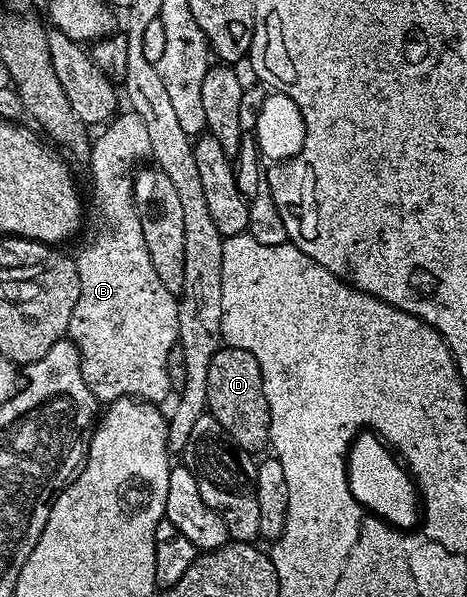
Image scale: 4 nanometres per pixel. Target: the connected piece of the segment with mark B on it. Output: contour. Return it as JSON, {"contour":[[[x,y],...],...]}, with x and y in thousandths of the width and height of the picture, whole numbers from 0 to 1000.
{"contour":[[[278,186],[261,189],[191,243],[195,303],[203,308],[203,385],[161,430],[169,456],[169,492],[156,528],[148,528],[143,564],[169,583],[173,621],[206,673],[236,675],[261,665],[296,662],[308,672],[349,675],[370,658],[358,603],[362,588],[377,583],[383,568],[383,506],[377,492],[366,491],[353,474],[345,474],[328,447],[328,434],[319,434],[319,414],[310,407],[302,367],[289,345],[289,293],[306,273],[298,270],[323,263],[319,219],[296,193]]]}

